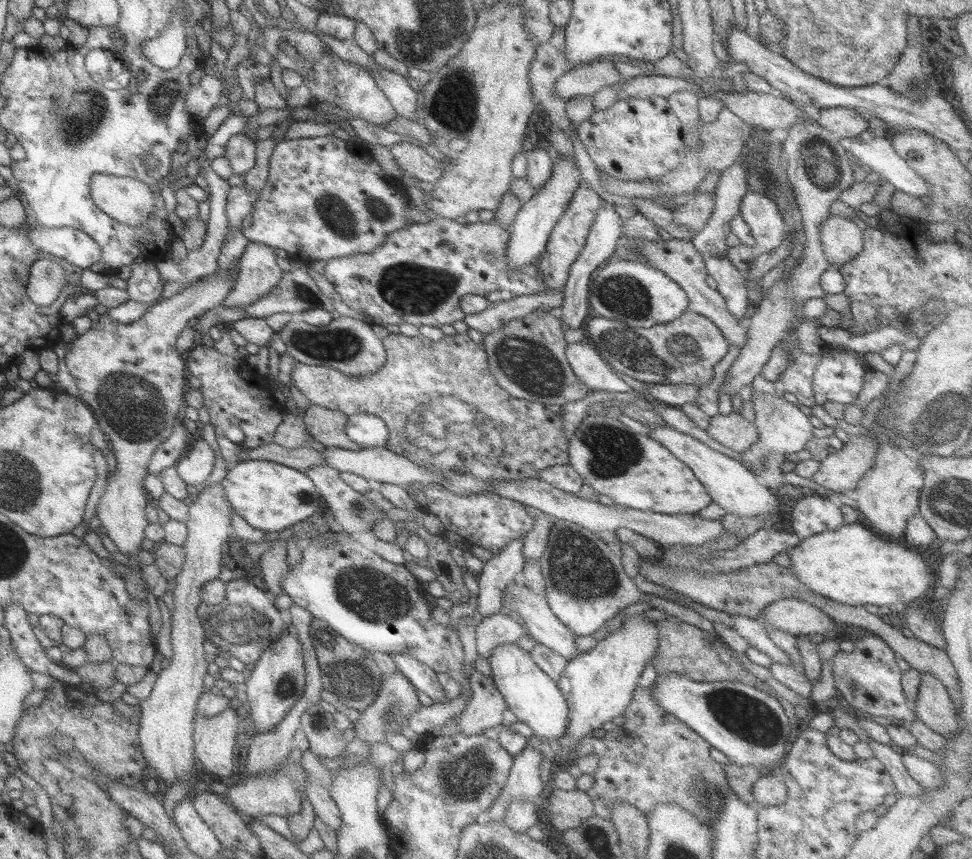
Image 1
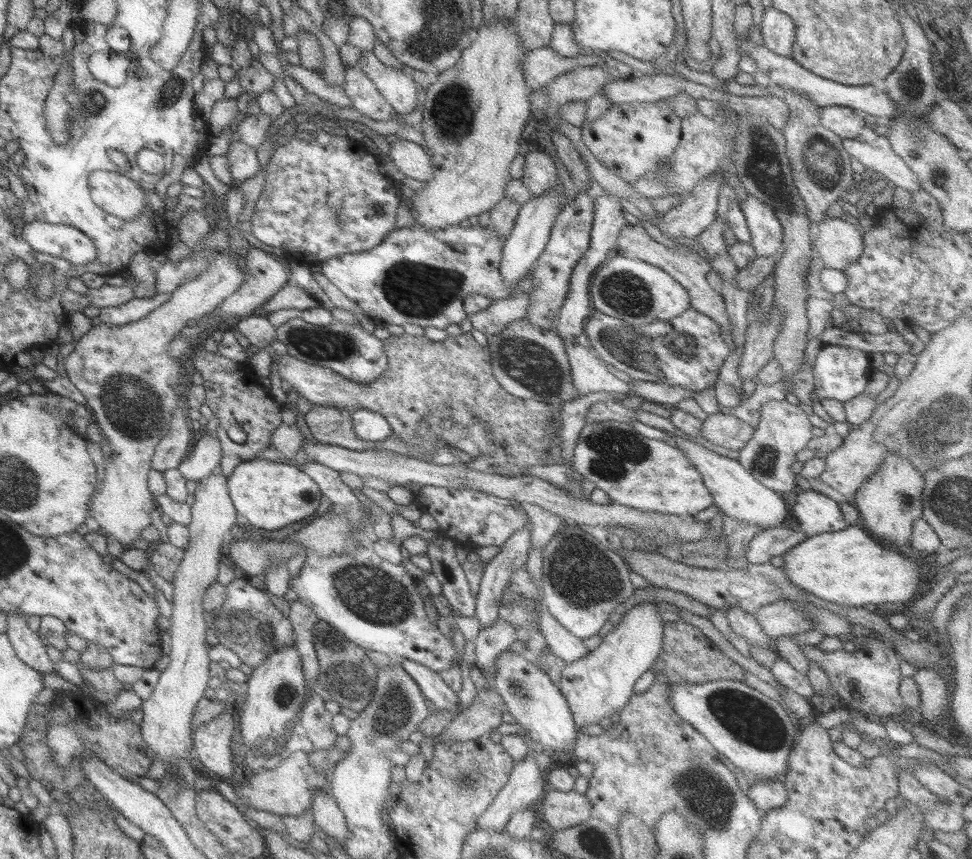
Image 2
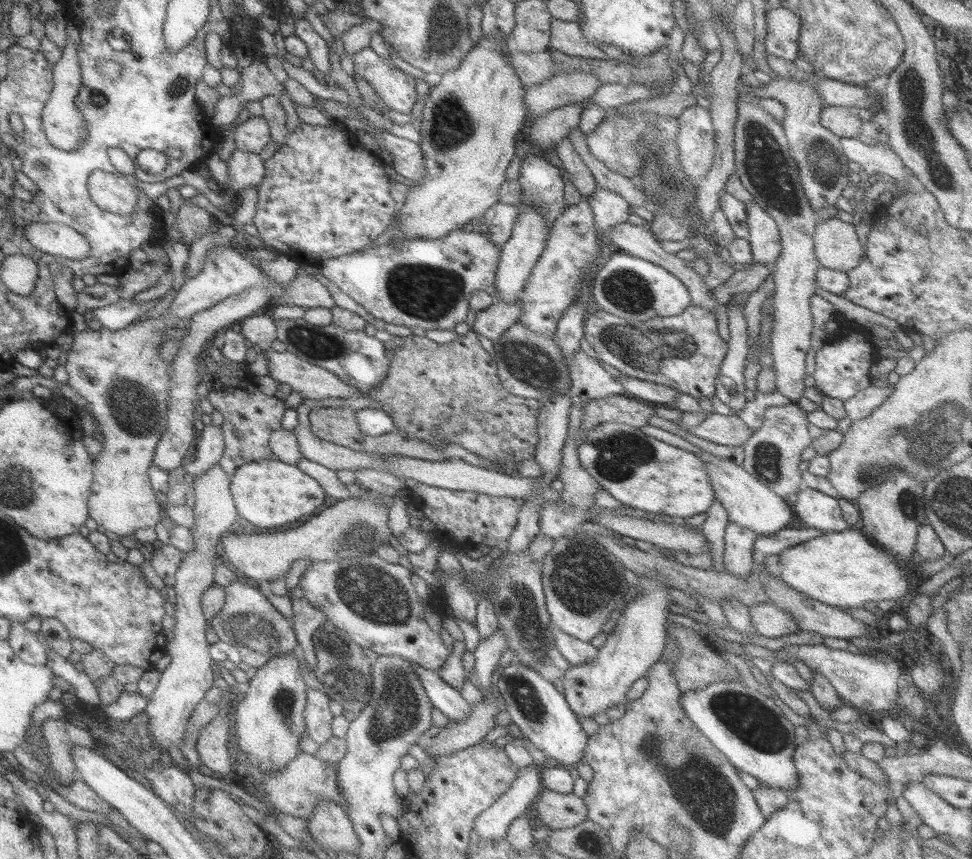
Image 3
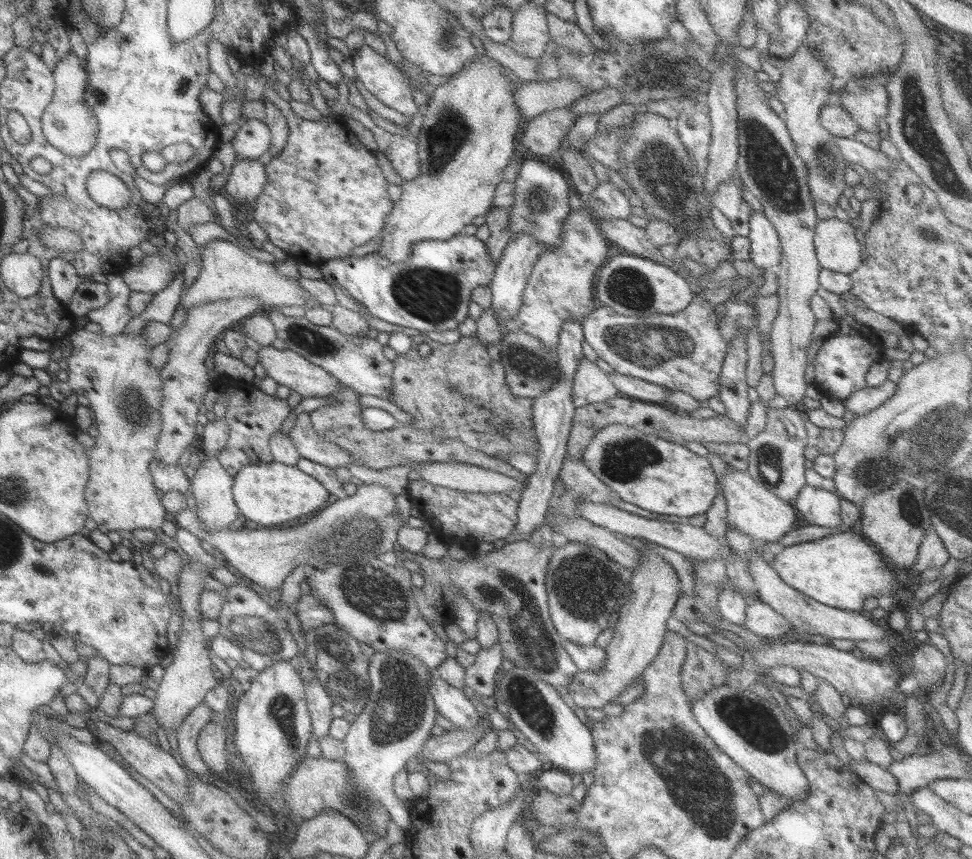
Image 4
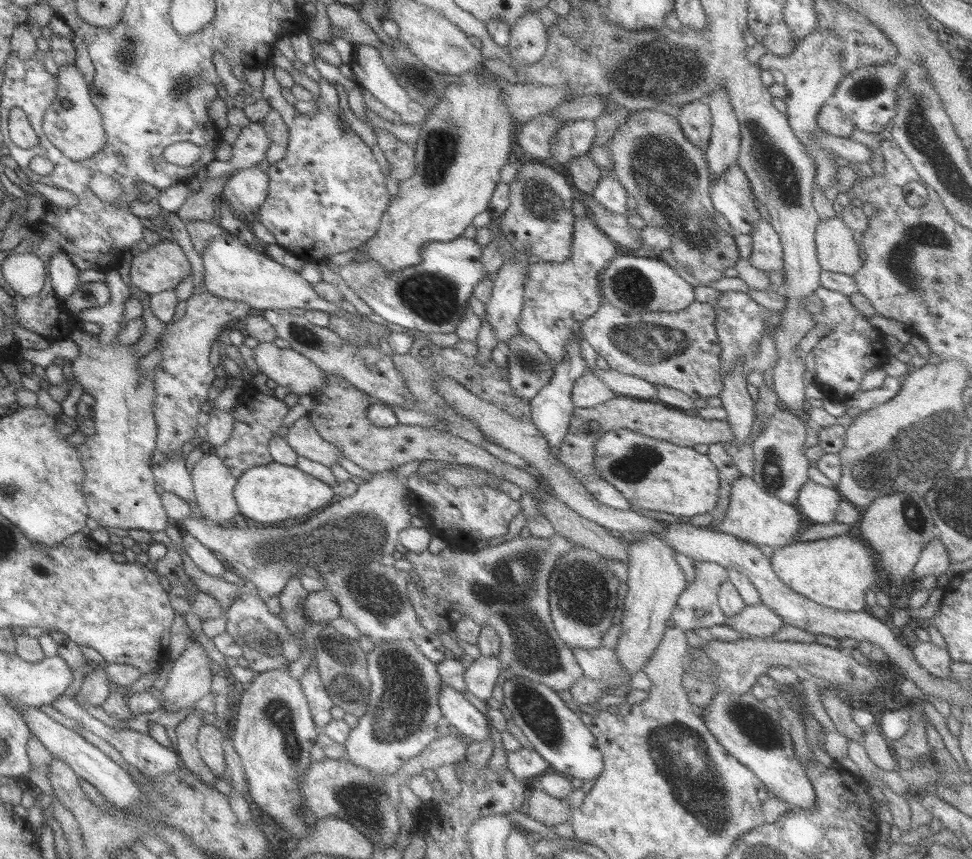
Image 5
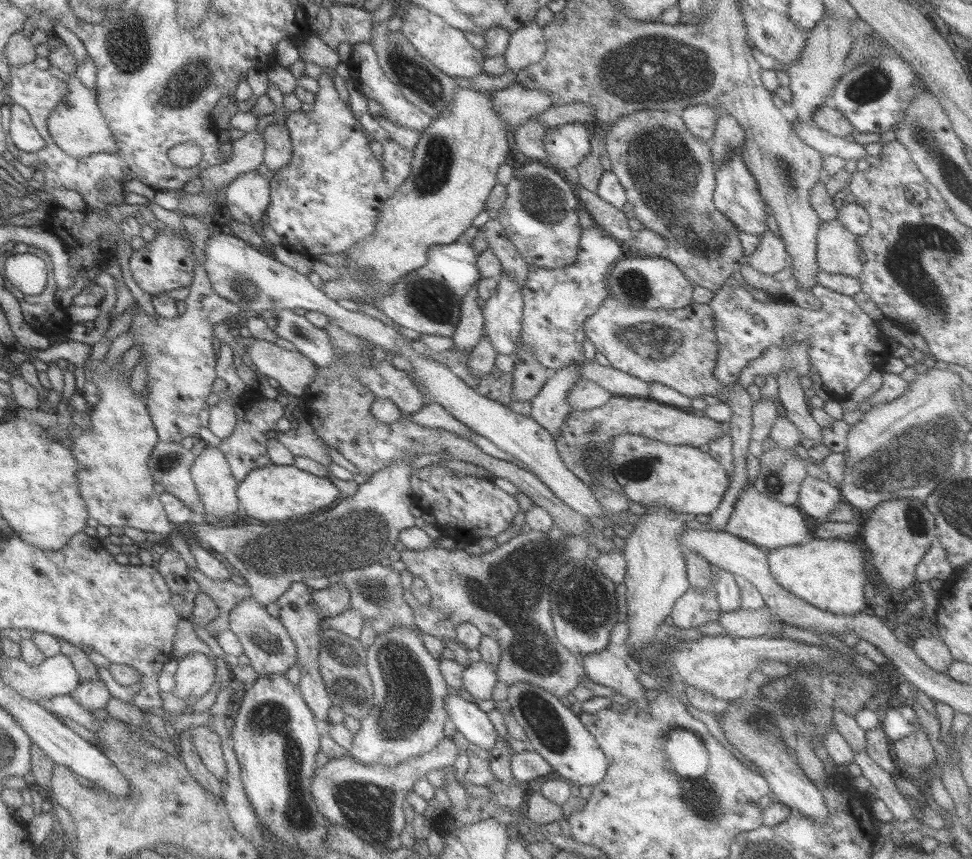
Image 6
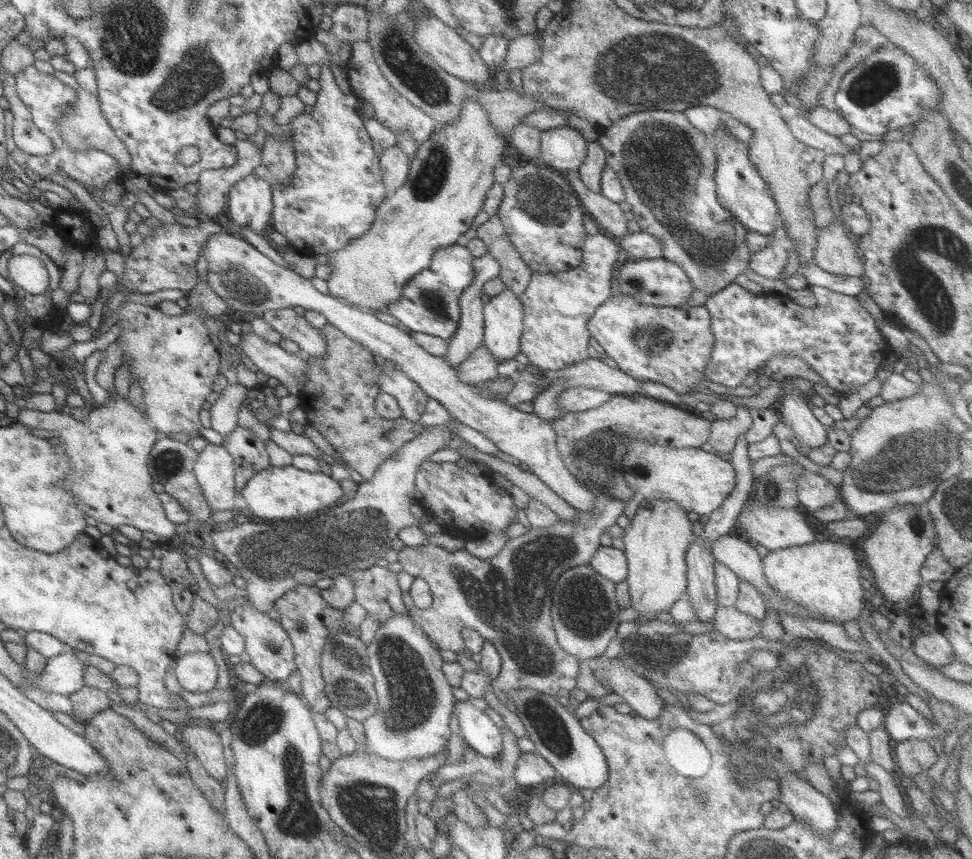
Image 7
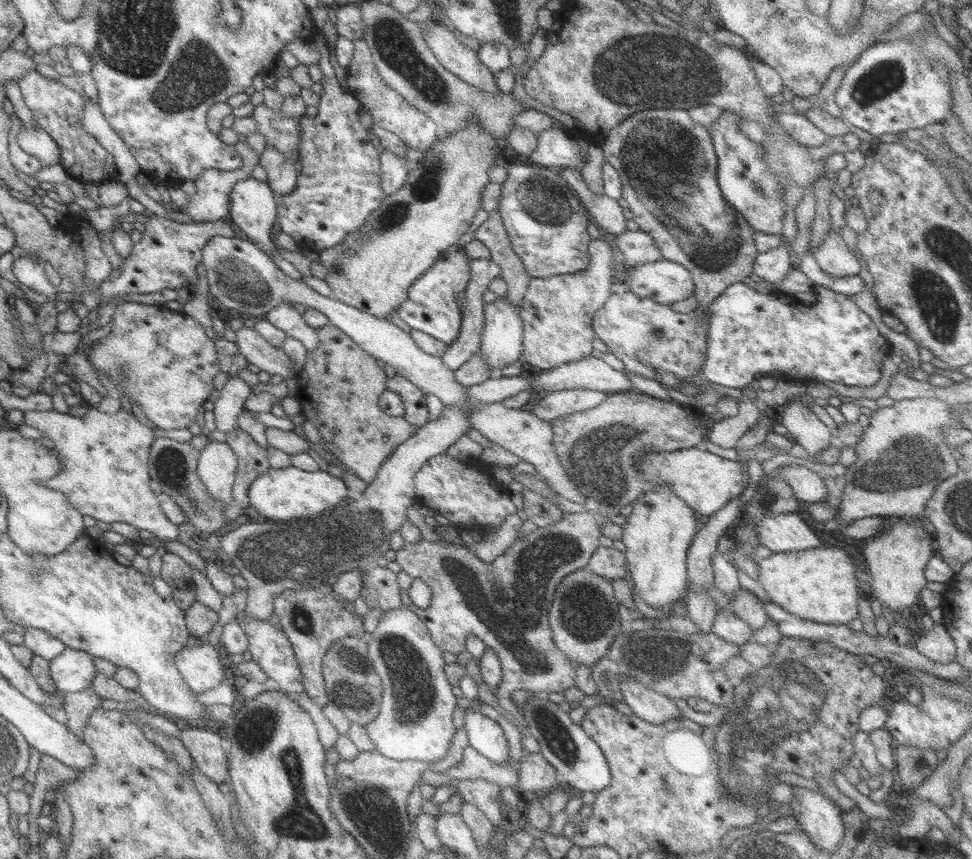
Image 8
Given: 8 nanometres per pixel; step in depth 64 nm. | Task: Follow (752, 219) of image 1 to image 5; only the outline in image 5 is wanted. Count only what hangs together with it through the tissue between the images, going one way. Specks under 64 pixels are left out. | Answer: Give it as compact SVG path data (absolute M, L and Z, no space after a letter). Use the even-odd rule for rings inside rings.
M761 218L756 219L749 236L751 237L751 253L747 258L749 265L763 273L781 271L782 246L773 227Z

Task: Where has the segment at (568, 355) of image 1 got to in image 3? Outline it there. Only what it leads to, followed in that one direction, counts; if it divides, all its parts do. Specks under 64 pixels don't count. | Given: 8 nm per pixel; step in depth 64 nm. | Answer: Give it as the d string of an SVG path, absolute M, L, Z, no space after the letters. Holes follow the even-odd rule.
M579 350L567 360L570 378L567 392L571 405L585 405L591 400L623 395L623 388L615 377L605 370L583 351Z

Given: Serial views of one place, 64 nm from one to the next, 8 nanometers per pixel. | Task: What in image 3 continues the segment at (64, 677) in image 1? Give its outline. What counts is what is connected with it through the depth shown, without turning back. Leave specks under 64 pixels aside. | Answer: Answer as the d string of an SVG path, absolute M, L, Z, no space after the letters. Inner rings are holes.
M11 622L9 636L6 639L13 654L28 665L45 665L47 653L41 642L37 641L35 633L23 628L23 622Z

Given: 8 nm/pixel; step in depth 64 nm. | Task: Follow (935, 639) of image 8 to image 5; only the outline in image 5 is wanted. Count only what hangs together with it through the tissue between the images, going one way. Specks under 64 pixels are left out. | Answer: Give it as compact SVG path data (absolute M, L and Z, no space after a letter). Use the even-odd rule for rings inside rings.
M912 640L910 643L913 658L931 676L947 677L952 661L944 648L938 647L931 641Z

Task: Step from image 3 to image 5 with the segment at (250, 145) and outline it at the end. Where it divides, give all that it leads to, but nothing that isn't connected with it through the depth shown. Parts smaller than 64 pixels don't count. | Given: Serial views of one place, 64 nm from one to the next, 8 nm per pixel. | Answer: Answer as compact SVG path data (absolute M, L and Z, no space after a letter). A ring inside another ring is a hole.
M250 121L241 128L239 135L231 144L232 156L227 161L214 159L205 167L206 180L214 180L220 176L231 176L242 168L257 165L264 157L268 147L266 130L261 123Z

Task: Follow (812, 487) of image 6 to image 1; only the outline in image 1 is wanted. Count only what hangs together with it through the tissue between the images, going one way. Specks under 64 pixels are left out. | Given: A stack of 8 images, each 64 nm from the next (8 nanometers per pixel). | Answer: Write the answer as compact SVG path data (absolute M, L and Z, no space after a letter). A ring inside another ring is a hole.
M817 494L800 496L791 506L791 528L800 540L819 534L824 530L835 530L842 522L839 507L833 505L826 496Z

